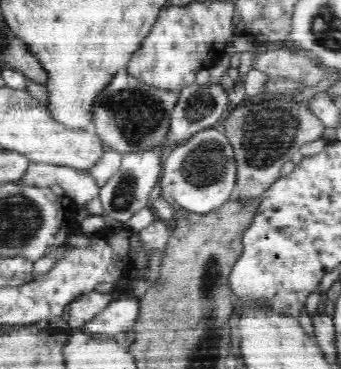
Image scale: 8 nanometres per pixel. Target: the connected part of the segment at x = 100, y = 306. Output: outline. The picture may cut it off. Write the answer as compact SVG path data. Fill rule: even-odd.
M91 289L89 292L81 293L69 302L69 318L66 326L73 326L71 329L79 328L81 325L96 318L111 302L112 293L96 292Z

